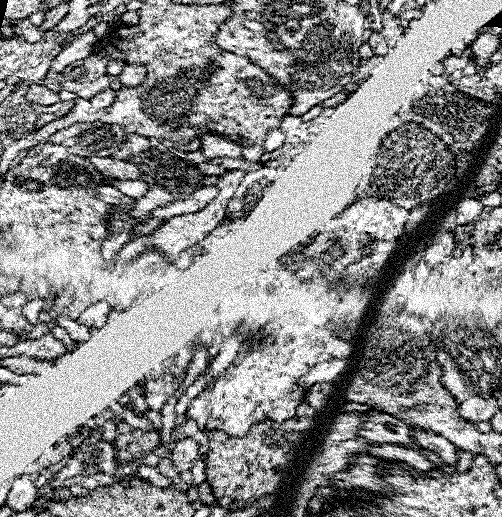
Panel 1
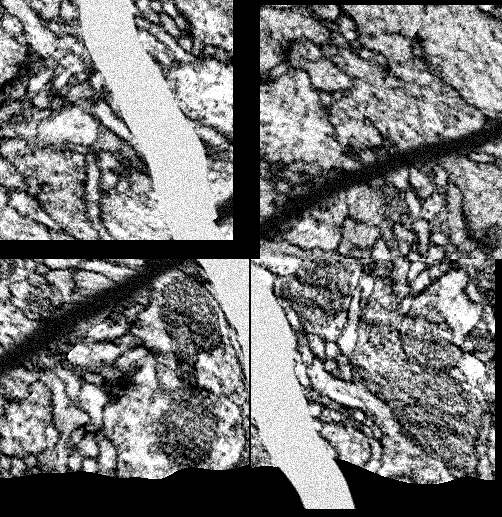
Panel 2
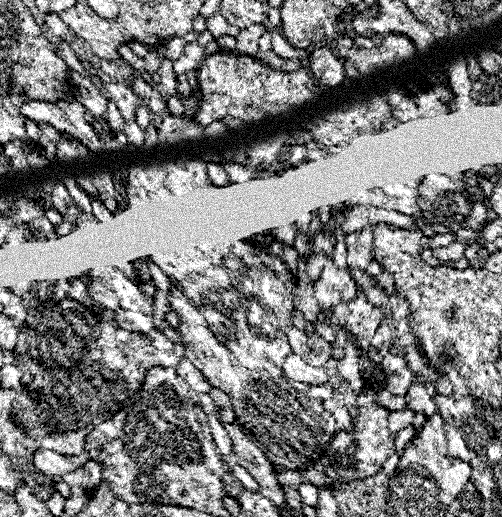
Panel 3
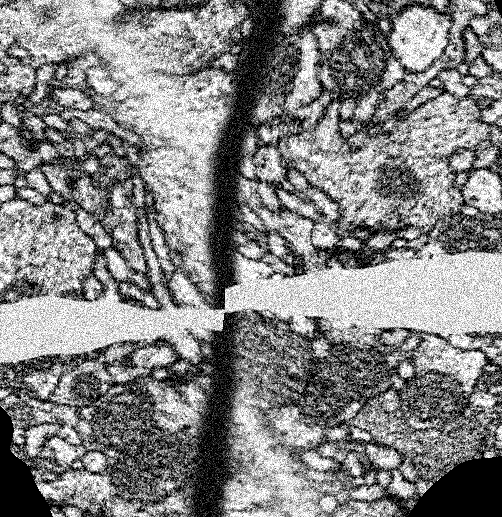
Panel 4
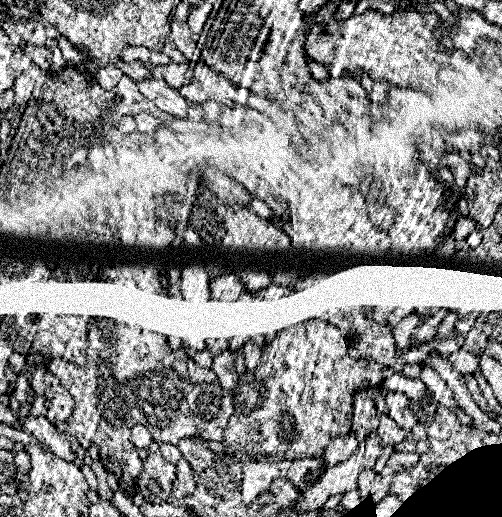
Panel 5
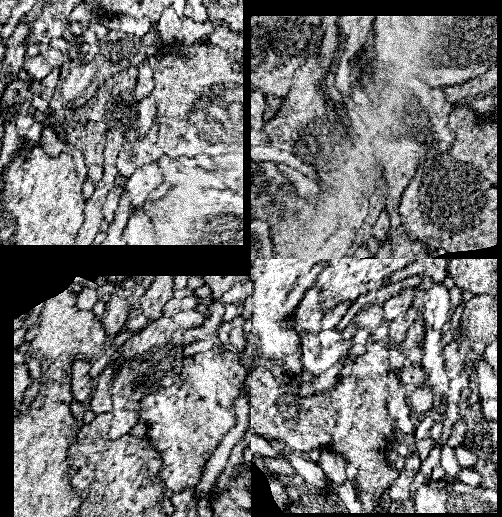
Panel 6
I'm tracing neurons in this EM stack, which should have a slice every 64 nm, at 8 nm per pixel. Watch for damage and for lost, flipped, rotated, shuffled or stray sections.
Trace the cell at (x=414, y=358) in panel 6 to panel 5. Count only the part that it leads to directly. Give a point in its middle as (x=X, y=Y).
(x=51, y=123)

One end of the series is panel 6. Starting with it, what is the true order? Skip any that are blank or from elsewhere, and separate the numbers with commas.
6, 2, 3, 4, 5, 1

